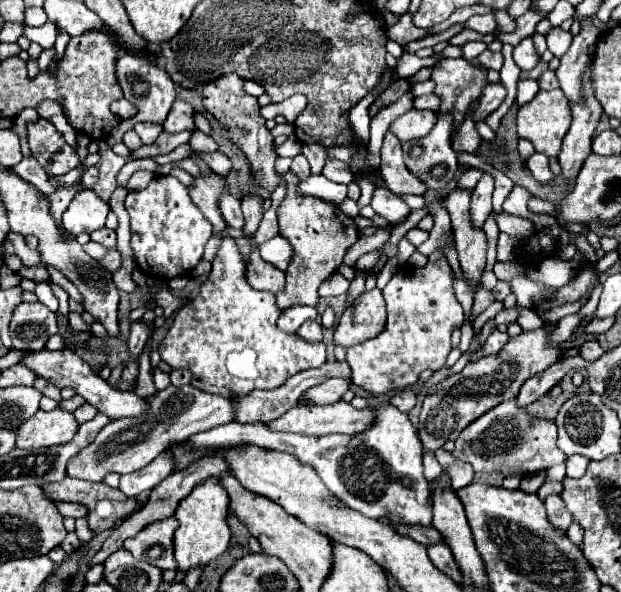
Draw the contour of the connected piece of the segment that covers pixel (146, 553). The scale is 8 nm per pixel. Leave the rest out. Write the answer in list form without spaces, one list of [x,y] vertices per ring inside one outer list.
[[[175,518],[153,522],[145,526],[137,536],[127,538],[123,542],[123,548],[129,550],[137,560],[149,562],[151,566],[157,566],[161,570],[175,568],[175,558],[173,558],[175,528],[177,528]]]

